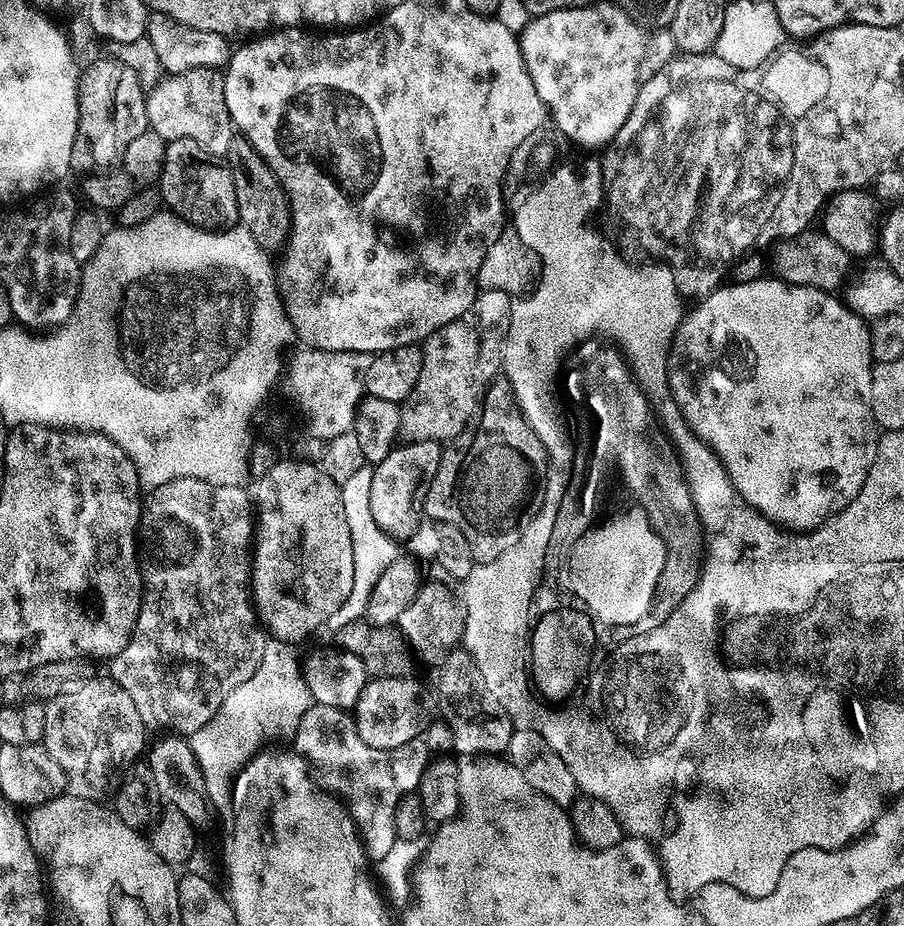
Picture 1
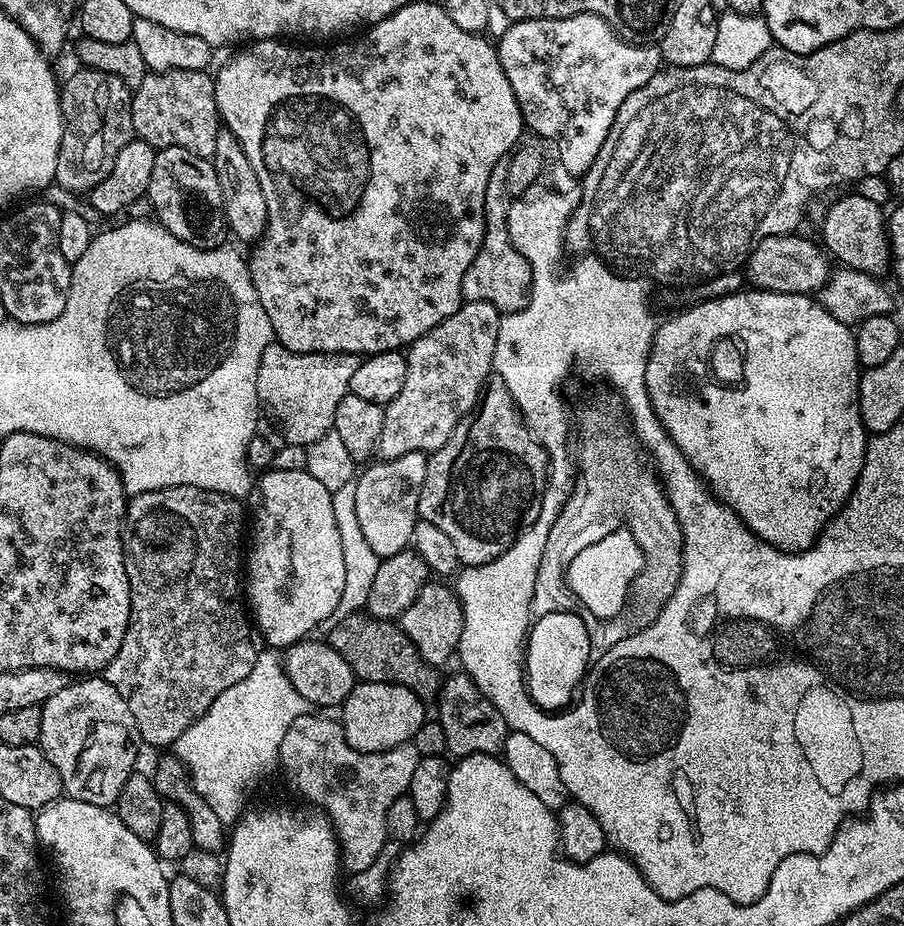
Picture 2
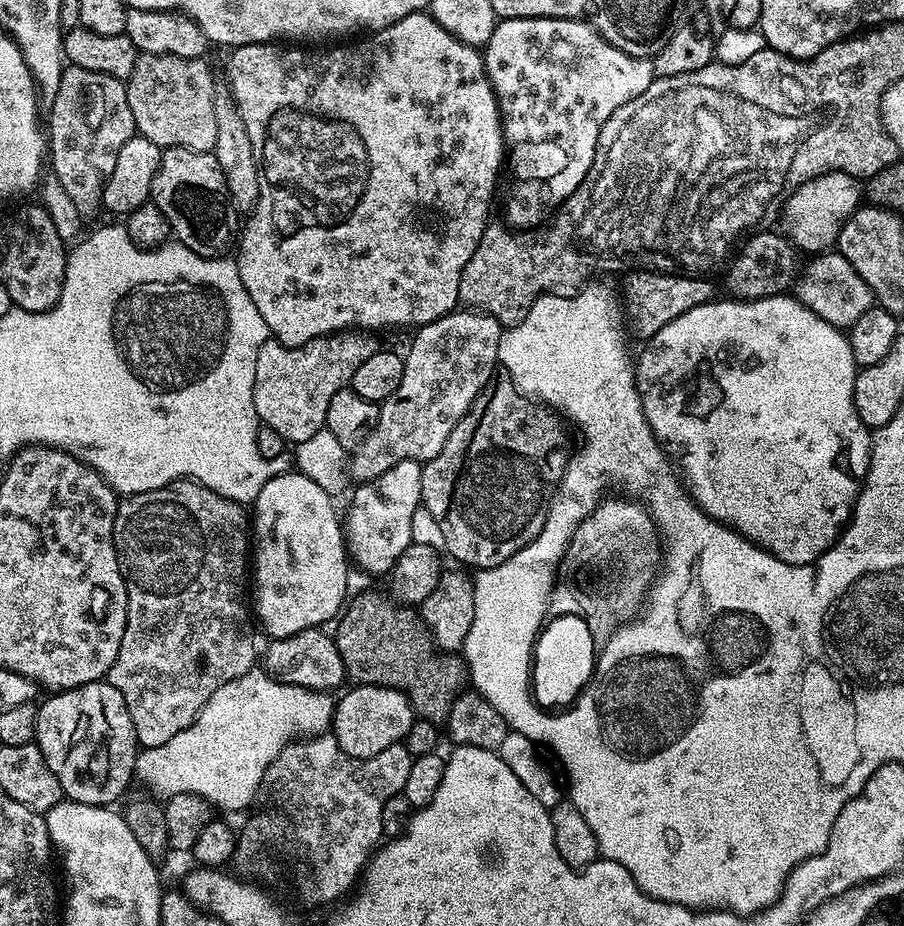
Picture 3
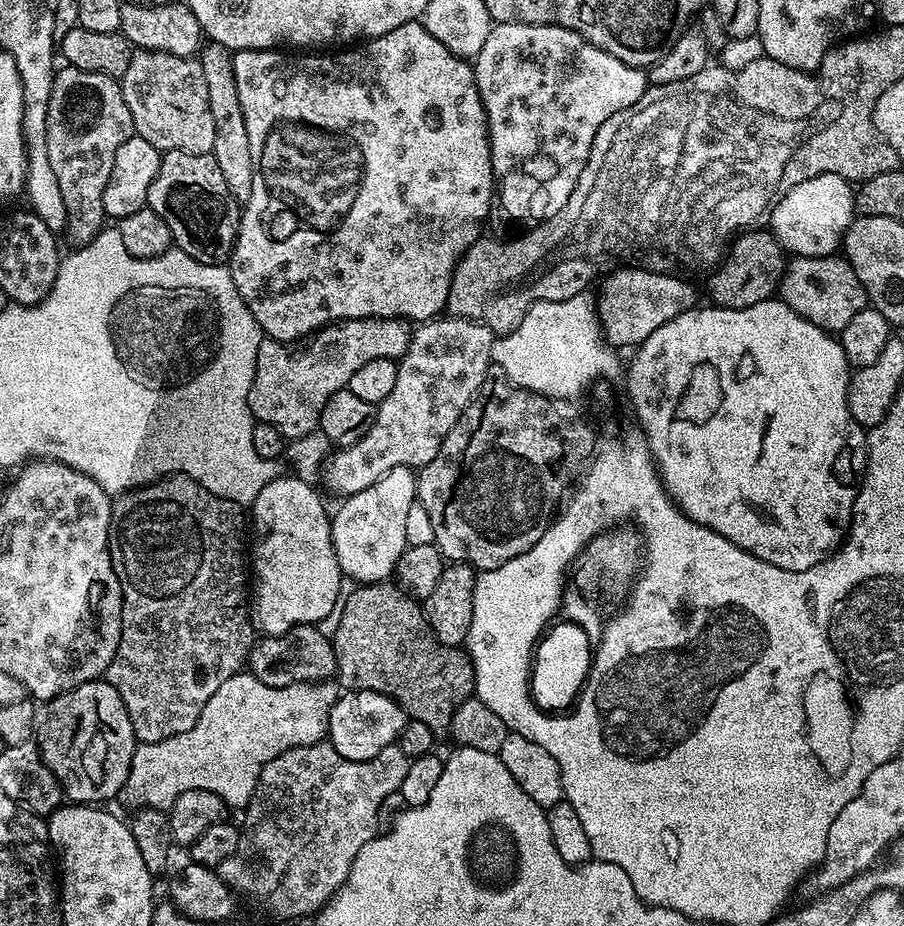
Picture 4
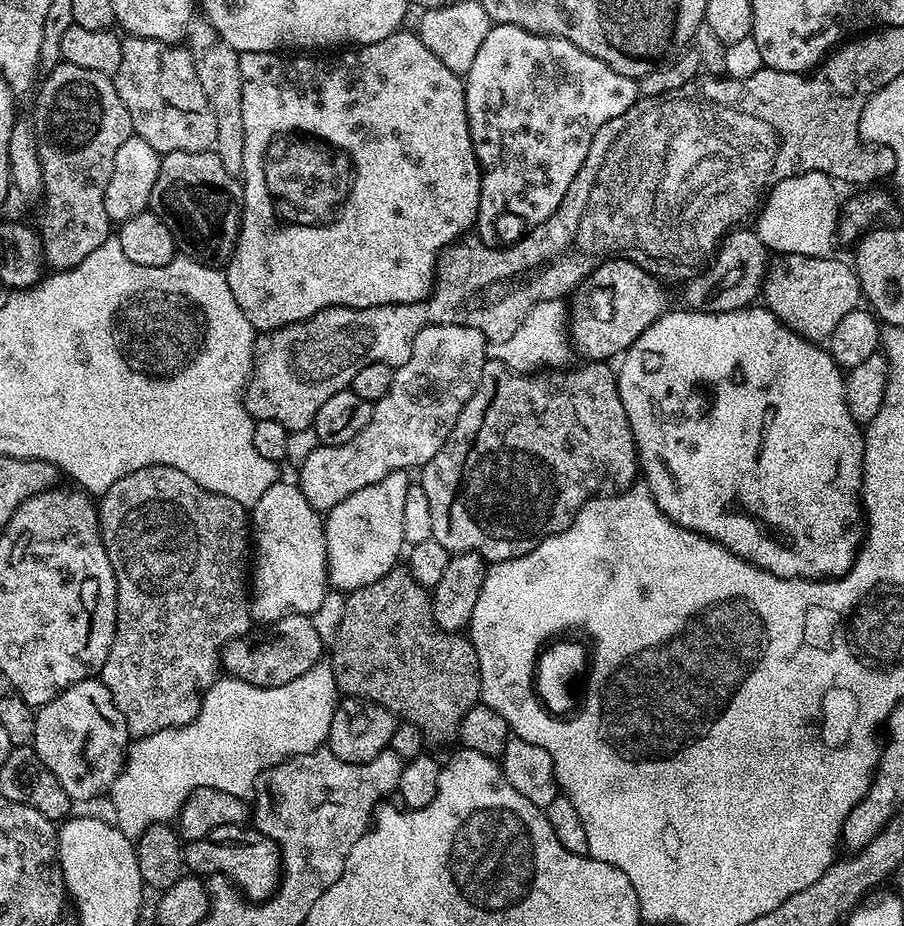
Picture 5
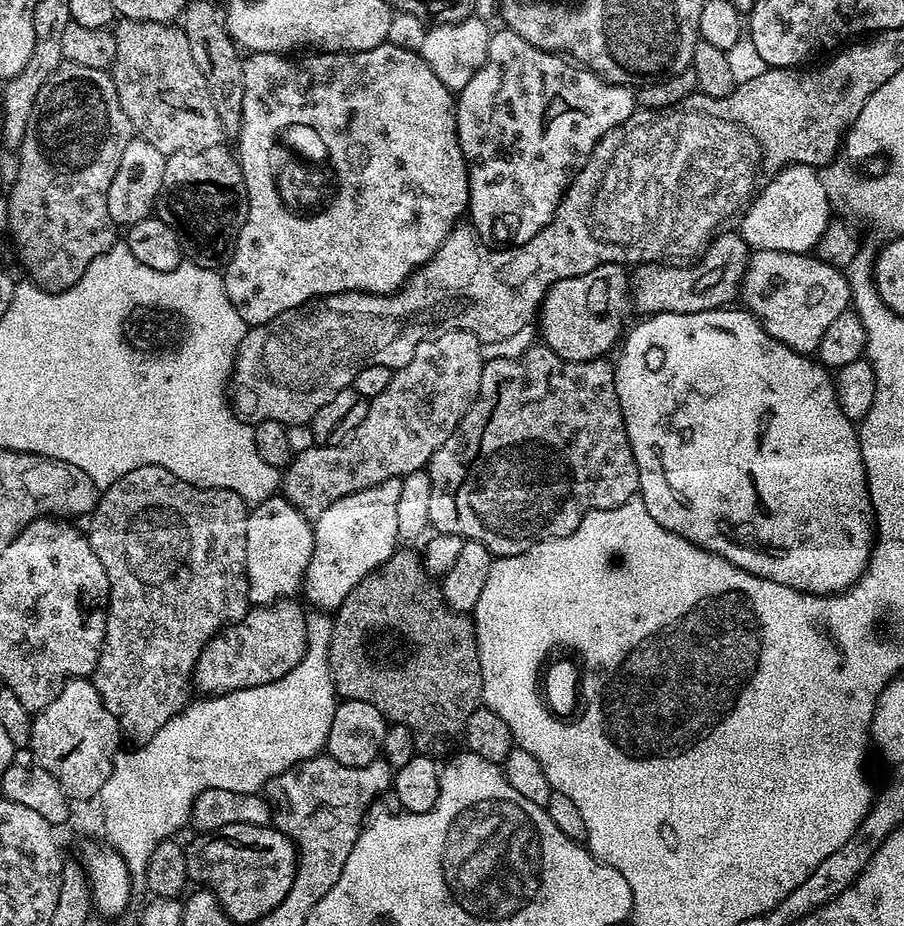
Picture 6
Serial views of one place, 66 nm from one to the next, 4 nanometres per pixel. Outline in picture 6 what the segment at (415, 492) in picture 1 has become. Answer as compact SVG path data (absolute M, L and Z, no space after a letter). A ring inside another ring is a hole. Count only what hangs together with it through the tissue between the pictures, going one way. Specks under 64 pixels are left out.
M390 478L386 482L378 482L378 486L338 498L330 510L315 517L312 529L314 550L302 585L303 599L316 607L313 609L339 608L350 590L354 590L354 586L358 586L366 574L370 574L398 550L398 498L401 491L402 479Z

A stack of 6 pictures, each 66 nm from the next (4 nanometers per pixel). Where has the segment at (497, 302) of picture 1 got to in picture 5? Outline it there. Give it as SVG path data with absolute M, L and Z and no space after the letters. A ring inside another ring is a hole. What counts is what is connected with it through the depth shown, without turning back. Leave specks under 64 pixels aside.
M427 324L414 338L414 346L410 350L410 358L406 358L406 362L402 362L402 366L395 369L394 382L390 382L390 390L381 400L377 400L373 403L368 425L362 430L358 430L358 434L354 434L354 438L350 438L350 442L342 442L342 446L326 446L325 444L320 444L304 461L298 464L298 470L300 470L298 486L302 490L302 494L306 494L306 502L310 502L310 506L314 506L316 512L327 514L331 508L338 506L338 502L342 502L342 498L350 498L350 494L358 494L358 490L364 489L365 486L374 486L374 482L386 478L386 474L408 472L409 470L413 470L412 468L416 468L415 470L423 469L424 464L430 462L430 458L434 458L434 454L438 454L438 450L442 450L446 438L450 438L450 430L454 430L454 422L458 422L458 414L462 414L466 402L470 402L470 398L482 378L482 366L484 365L485 359L486 341L484 333L477 330L474 326Z

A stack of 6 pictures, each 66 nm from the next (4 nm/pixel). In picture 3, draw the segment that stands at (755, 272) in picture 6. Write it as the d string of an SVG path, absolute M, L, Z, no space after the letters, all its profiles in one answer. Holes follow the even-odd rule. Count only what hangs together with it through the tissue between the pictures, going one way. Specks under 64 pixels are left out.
M828 250L823 254L813 255L809 260L812 261L809 264L807 261L804 271L800 274L794 295L807 308L814 310L818 318L830 322L838 329L847 330L854 322L858 322L858 318L862 318L862 314L866 314L866 310L874 307L870 286L862 282L862 274L858 274L858 270L854 270L850 262L846 262L839 250Z

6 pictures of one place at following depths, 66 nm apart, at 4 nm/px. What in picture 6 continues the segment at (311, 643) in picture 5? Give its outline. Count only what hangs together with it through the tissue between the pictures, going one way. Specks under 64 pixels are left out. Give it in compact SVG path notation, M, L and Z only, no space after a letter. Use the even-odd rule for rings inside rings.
M296 598L252 606L244 619L221 628L206 642L192 672L195 691L197 688L197 693L209 697L222 696L225 692L278 682L278 678L290 674L308 649L308 616L303 607Z

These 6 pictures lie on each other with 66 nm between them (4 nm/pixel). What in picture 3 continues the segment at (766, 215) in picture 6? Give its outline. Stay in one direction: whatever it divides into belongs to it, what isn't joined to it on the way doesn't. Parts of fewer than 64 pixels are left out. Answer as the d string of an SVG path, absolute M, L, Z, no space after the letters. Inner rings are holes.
M842 171L827 172L811 179L785 199L782 217L788 238L803 253L820 254L831 249L836 243L841 225L861 205L865 194L865 183L859 177Z

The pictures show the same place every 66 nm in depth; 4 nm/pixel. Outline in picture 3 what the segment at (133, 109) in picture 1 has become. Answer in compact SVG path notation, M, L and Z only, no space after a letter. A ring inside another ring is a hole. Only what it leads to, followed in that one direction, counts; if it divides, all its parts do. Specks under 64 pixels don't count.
M65 67L62 82L58 82L58 94L54 94L49 108L52 109L46 112L46 148L50 153L51 175L81 210L88 210L101 203L104 184L110 174L114 174L114 162L118 162L122 146L126 146L131 136L137 135L125 81L110 78L110 74L94 74L94 70Z

